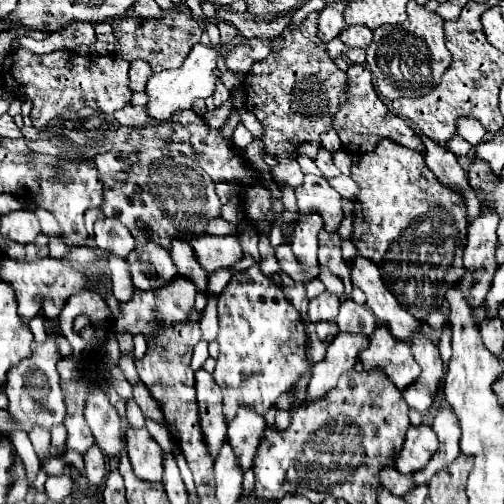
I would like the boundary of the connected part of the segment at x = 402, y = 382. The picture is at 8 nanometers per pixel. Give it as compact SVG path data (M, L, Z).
M378 325L376 331L368 337L368 347L360 351L360 359L366 371L376 365L382 367L386 377L398 389L408 387L420 375L420 365L412 357L410 345L392 337L386 325Z

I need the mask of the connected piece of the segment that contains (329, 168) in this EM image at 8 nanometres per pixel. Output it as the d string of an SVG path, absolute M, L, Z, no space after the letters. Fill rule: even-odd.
M324 147L318 151L316 165L318 165L318 169L324 173L324 177L326 177L326 179L340 175L340 169L334 165L334 157L332 157L332 153L330 153L328 149L324 149Z

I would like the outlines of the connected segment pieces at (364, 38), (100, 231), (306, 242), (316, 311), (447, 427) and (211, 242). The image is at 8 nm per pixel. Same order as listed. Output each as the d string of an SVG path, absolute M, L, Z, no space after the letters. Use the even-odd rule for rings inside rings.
M350 25L344 29L344 33L340 33L340 39L348 45L348 47L362 47L366 49L372 41L372 31L364 29L364 25Z
M98 219L94 223L94 239L96 247L120 257L126 257L128 251L132 251L136 245L136 239L130 235L130 231L112 219Z
M312 213L312 215L300 217L298 227L292 235L290 247L292 247L298 263L304 269L318 267L316 253L318 253L318 233L320 233L320 229L322 229L322 217Z
M324 291L322 295L310 299L310 311L308 317L312 323L316 321L332 321L338 315L338 295Z
M440 407L440 411L434 417L432 429L438 435L440 447L438 451L432 455L432 459L428 461L428 465L424 469L420 469L420 473L414 473L412 479L416 485L428 483L440 469L444 469L452 459L458 457L458 441L460 441L460 425L458 419L452 411L452 407Z
M200 235L192 239L192 249L196 253L198 263L208 271L218 271L224 267L232 267L242 259L242 249L236 237L220 237L220 235Z

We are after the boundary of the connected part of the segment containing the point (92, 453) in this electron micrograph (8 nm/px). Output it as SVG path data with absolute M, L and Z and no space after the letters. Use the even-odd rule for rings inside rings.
M92 445L88 449L88 453L84 455L84 471L86 471L86 479L90 481L92 487L100 487L104 477L106 477L106 457L100 453L100 449L96 445Z

